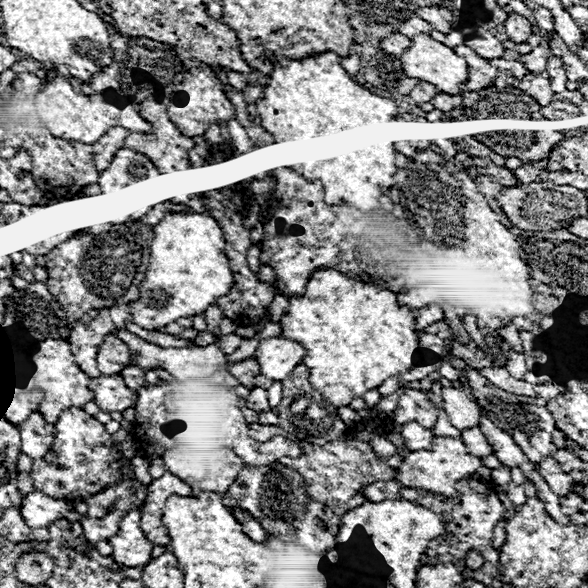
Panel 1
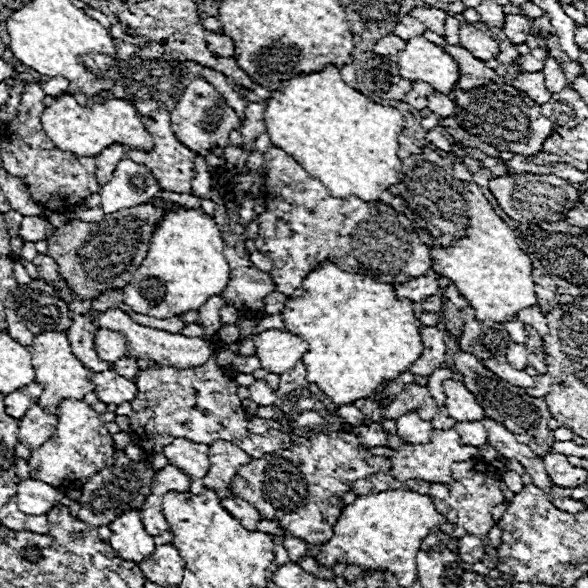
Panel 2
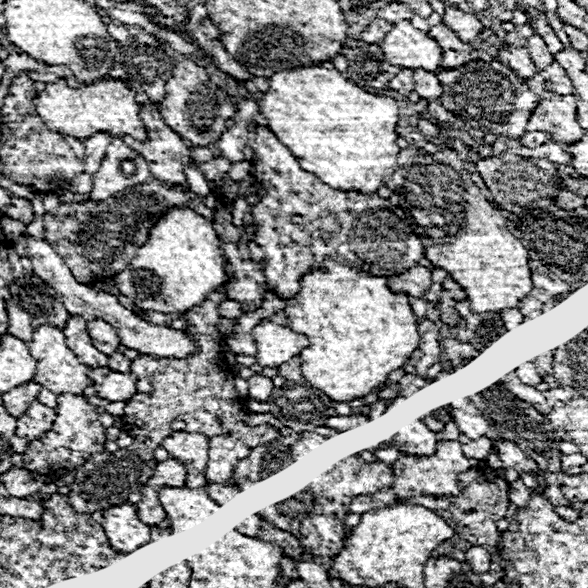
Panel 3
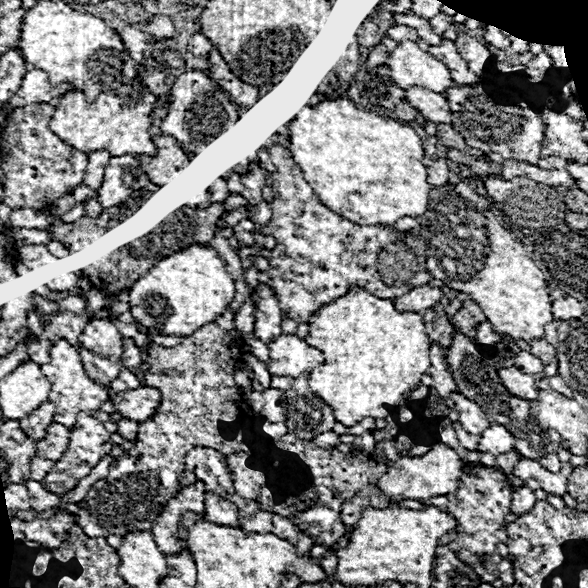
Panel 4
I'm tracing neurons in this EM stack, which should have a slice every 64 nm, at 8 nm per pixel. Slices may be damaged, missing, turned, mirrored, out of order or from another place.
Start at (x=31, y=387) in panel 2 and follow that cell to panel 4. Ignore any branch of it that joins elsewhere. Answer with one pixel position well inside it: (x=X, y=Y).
(x=37, y=424)

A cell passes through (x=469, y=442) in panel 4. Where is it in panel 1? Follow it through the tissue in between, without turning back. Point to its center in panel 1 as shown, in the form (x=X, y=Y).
(x=476, y=443)

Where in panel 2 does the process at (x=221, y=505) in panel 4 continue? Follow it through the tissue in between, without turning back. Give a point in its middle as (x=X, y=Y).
(x=248, y=516)

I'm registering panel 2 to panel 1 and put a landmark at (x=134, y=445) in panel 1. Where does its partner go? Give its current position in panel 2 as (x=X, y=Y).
(x=132, y=435)

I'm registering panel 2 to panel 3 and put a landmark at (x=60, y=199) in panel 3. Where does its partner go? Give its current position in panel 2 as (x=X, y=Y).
(x=69, y=216)

